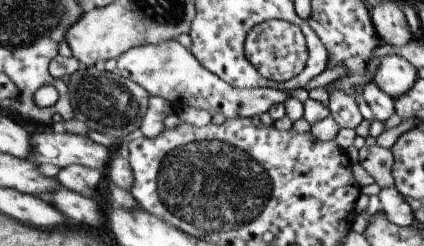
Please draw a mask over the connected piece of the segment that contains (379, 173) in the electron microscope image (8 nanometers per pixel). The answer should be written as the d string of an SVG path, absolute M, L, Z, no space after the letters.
M378 145L367 146L359 149L359 163L372 175L375 183L381 188L394 187L393 178L393 153Z

